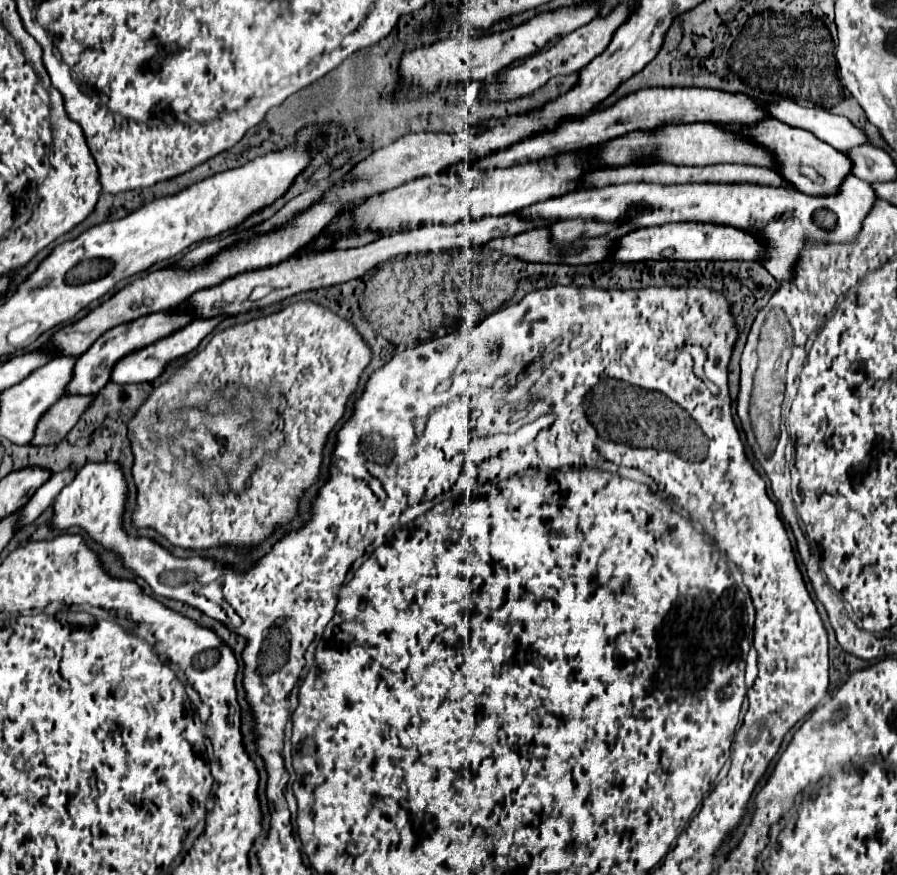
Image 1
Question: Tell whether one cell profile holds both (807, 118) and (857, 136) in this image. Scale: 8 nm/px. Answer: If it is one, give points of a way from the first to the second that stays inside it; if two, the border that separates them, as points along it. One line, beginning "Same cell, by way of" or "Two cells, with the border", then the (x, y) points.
Same cell, by way of (832, 132)

